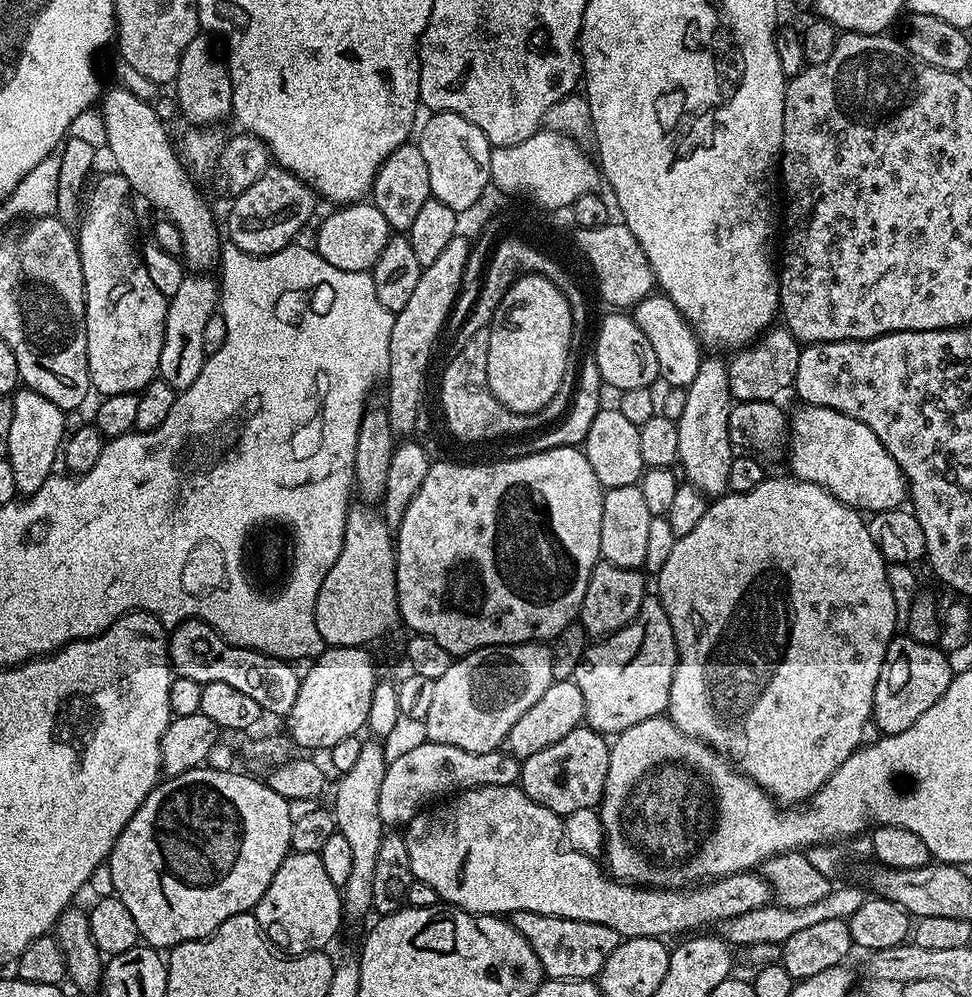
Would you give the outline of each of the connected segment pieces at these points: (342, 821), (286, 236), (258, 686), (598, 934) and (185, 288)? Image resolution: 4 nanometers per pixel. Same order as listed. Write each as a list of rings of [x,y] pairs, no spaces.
[[[368,738],[364,740],[353,768],[337,779],[340,781],[336,784],[336,808],[334,807],[336,831],[350,842],[350,878],[342,889],[344,914],[349,921],[360,920],[372,912],[374,865],[378,863],[378,846],[382,846],[382,838],[386,835],[386,825],[379,816],[378,796],[388,764],[383,743],[379,739]]]
[[[270,166],[264,171],[262,178],[258,178],[258,182],[250,186],[250,190],[242,190],[242,194],[231,201],[232,209],[228,212],[228,228],[226,224],[227,239],[234,246],[246,250],[251,256],[274,254],[297,239],[296,235],[307,226],[308,219],[315,214],[316,203],[318,203],[318,197],[305,180],[300,180],[293,172],[288,172],[284,168]]]
[[[184,620],[171,629],[168,658],[177,677],[190,678],[201,686],[210,682],[227,682],[234,686],[234,690],[242,690],[246,698],[254,698],[264,714],[273,712],[280,718],[287,717],[294,706],[294,698],[298,698],[301,673],[295,672],[289,661],[279,656],[267,656],[253,648],[239,648],[202,620]]]
[[[533,912],[511,913],[510,923],[530,942],[530,950],[538,954],[545,977],[553,980],[591,980],[599,977],[606,958],[614,954],[621,937],[610,926],[598,926],[598,922],[578,922],[570,918],[558,918]]]
[[[208,274],[185,275],[182,286],[178,286],[178,294],[171,296],[168,302],[158,376],[177,390],[189,388],[198,378],[198,374],[202,374],[202,366],[206,359],[204,331],[207,330],[212,315],[217,315],[220,303],[217,281],[213,278],[211,280],[210,277]]]

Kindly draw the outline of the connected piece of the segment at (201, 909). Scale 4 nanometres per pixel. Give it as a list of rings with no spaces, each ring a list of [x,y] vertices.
[[[208,767],[191,768],[177,776],[161,779],[160,783],[142,802],[142,806],[138,806],[134,818],[130,818],[130,822],[126,822],[122,834],[118,834],[112,852],[106,861],[114,882],[115,895],[119,896],[121,902],[126,906],[126,910],[130,910],[130,915],[138,926],[140,939],[149,948],[170,950],[182,942],[201,940],[214,934],[214,930],[218,930],[218,926],[222,926],[222,922],[226,922],[226,918],[234,918],[234,914],[252,912],[256,903],[262,898],[262,894],[266,894],[266,886],[270,886],[270,878],[274,878],[274,874],[278,874],[278,866],[282,866],[282,862],[288,857],[292,846],[291,806],[286,797],[275,793],[263,779],[255,780],[254,777],[243,776],[240,772],[227,772],[224,768]]]

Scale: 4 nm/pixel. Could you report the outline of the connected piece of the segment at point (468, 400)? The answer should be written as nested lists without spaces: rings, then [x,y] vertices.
[[[447,365],[443,367],[442,374],[444,377],[440,380],[440,408],[444,411],[444,420],[448,423],[449,430],[458,439],[468,440],[469,445],[531,434],[545,426],[551,426],[564,415],[570,403],[569,389],[562,387],[558,390],[558,394],[554,394],[554,398],[550,398],[550,402],[546,402],[546,406],[542,406],[542,410],[515,412],[502,406],[502,402],[494,398],[488,384],[482,384],[482,386],[468,384],[464,378],[466,374],[456,374],[456,368],[450,368]]]

